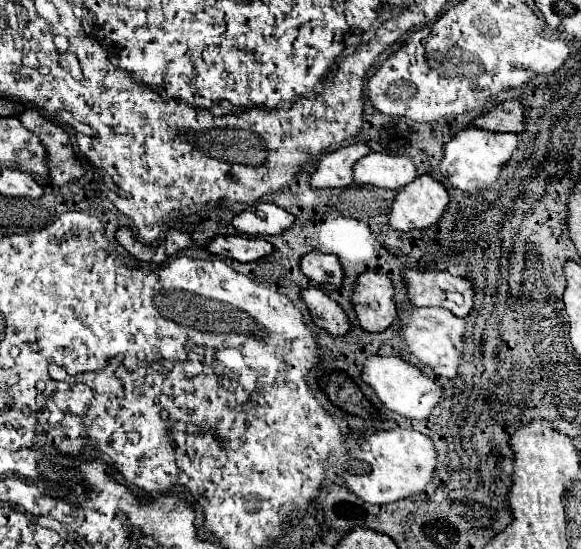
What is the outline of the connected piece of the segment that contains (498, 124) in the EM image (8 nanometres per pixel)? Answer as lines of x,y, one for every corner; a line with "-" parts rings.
511,99
511,101
505,101
503,105
495,107
487,115
479,117
475,121
475,125
481,127
481,129
489,129
489,131
521,133
525,119
527,119
525,115
527,115
527,111
523,109
523,105
517,99

